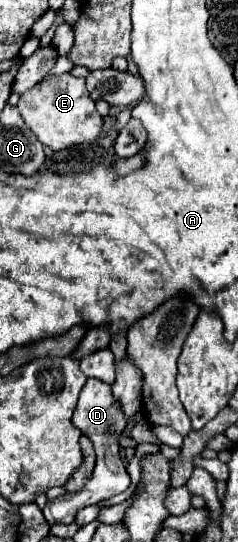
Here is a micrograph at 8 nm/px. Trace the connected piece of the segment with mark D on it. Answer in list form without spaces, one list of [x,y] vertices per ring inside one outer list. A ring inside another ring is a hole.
[[[88,379],[86,381],[86,385],[82,387],[80,397],[78,397],[78,405],[74,409],[72,423],[86,437],[90,437],[90,441],[94,443],[94,451],[96,451],[100,463],[96,463],[92,479],[84,485],[84,489],[76,491],[74,495],[64,495],[60,499],[54,499],[54,501],[46,503],[44,517],[46,517],[46,521],[50,525],[54,525],[54,523],[72,523],[76,511],[80,511],[82,507],[88,507],[88,505],[94,505],[94,503],[98,503],[102,499],[114,497],[114,495],[126,491],[128,485],[130,485],[130,477],[128,477],[126,467],[122,463],[120,445],[118,445],[118,439],[120,439],[122,431],[128,427],[128,419],[126,419],[126,415],[122,415],[122,407],[118,407],[118,401],[114,399],[112,389],[110,389],[108,383],[102,383],[100,379]],[[56,503],[60,503],[60,505],[56,505]],[[62,505],[66,505],[66,509],[62,509]]]

